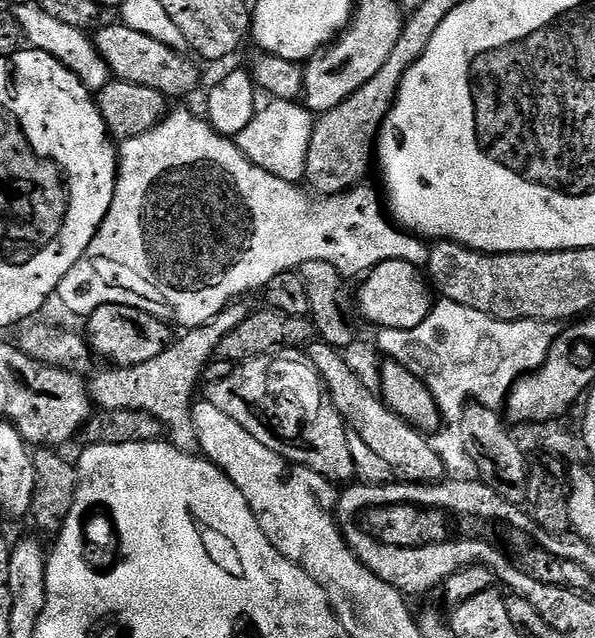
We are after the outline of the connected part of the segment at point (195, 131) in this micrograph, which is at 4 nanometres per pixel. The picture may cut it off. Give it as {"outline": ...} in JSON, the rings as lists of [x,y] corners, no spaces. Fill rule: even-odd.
{"outline":[[[185,108],[179,109],[178,112],[170,111],[160,126],[152,128],[147,134],[143,134],[139,138],[126,140],[120,145],[117,189],[115,190],[115,198],[111,202],[111,210],[107,210],[107,218],[103,218],[103,226],[99,226],[95,238],[91,242],[91,246],[87,246],[83,258],[79,258],[79,262],[75,262],[75,266],[71,266],[71,270],[67,270],[63,282],[57,287],[56,295],[61,296],[61,304],[67,311],[74,312],[81,318],[88,318],[95,310],[99,310],[99,306],[118,304],[119,306],[138,308],[155,318],[168,322],[170,325],[176,326],[178,324],[181,330],[188,330],[210,324],[223,309],[245,298],[248,292],[253,292],[256,288],[257,291],[264,290],[271,282],[271,278],[275,278],[284,272],[300,269],[301,265],[307,262],[315,262],[316,260],[331,262],[331,266],[335,266],[335,270],[339,270],[341,275],[346,278],[364,277],[373,268],[391,259],[413,263],[416,266],[428,265],[429,248],[426,241],[398,227],[387,215],[378,189],[376,192],[373,188],[365,187],[350,188],[348,192],[340,192],[338,196],[314,198],[304,187],[287,182],[278,176],[272,176],[269,172],[262,172],[259,166],[252,164],[243,155],[236,142],[230,137],[218,134],[211,127],[208,119],[201,117],[200,120],[195,113],[188,112]]]}

